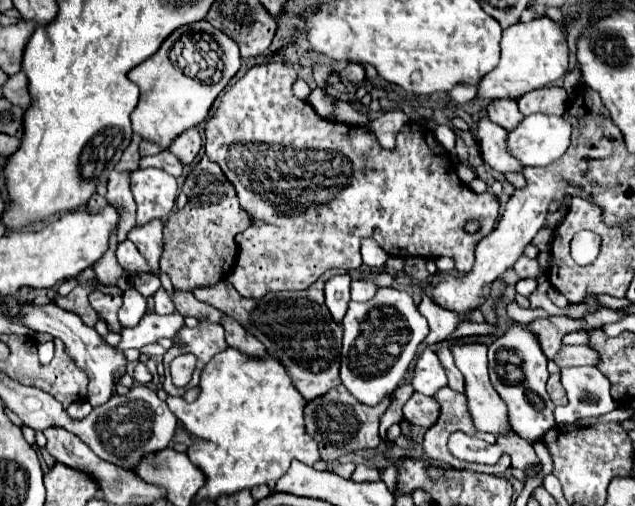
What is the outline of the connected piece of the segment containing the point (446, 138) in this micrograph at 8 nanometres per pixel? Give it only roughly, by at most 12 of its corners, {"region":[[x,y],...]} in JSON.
{"region":[[447,125],[435,129],[435,137],[447,151],[455,147],[457,135]]}

